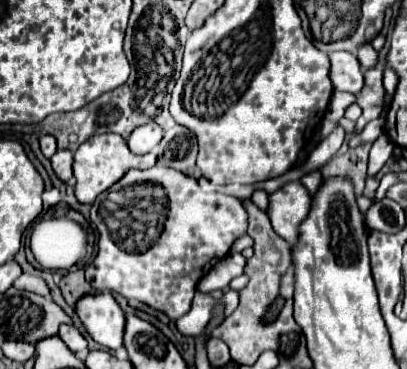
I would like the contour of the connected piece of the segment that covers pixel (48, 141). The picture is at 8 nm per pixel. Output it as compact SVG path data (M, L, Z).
M43 134L43 136L39 136L39 142L41 142L41 152L43 152L47 158L51 158L53 152L57 150L57 140L55 140L55 136Z

